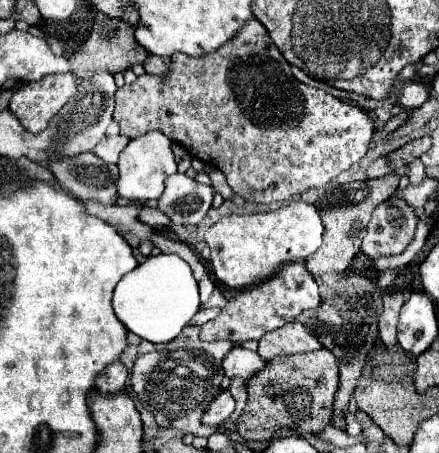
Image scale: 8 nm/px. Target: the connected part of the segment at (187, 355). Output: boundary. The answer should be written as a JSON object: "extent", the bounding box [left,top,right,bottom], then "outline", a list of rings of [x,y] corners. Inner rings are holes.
{"extent":[132,308,234,436],"outline":[[[206,308],[192,318],[192,324],[184,328],[184,334],[180,338],[174,338],[170,344],[164,344],[162,350],[154,350],[148,354],[140,354],[134,368],[132,368],[132,388],[138,394],[142,406],[154,414],[160,428],[176,428],[182,434],[194,434],[194,436],[210,436],[212,428],[202,428],[200,418],[208,410],[210,402],[220,394],[220,382],[224,378],[222,370],[222,358],[224,354],[234,346],[230,340],[214,340],[214,342],[202,342],[198,338],[200,326],[220,314],[220,308]]]}

